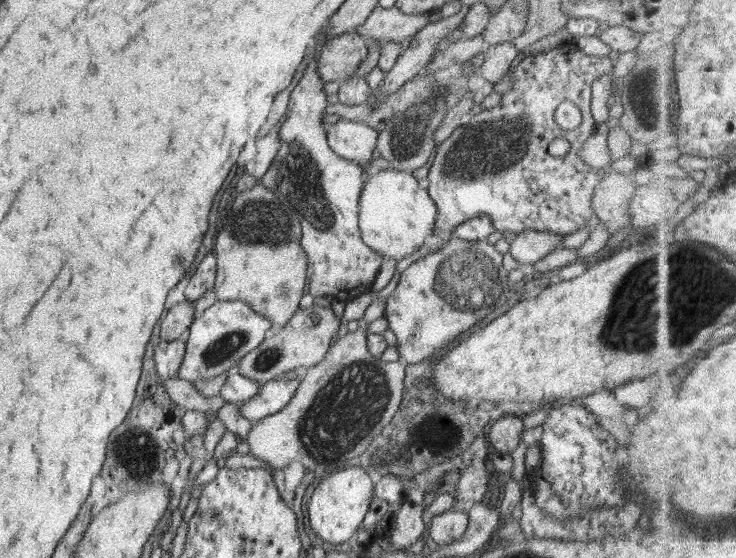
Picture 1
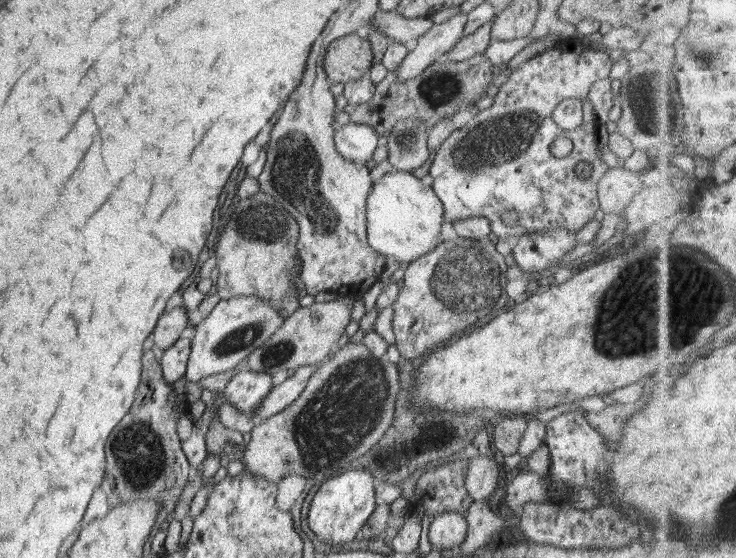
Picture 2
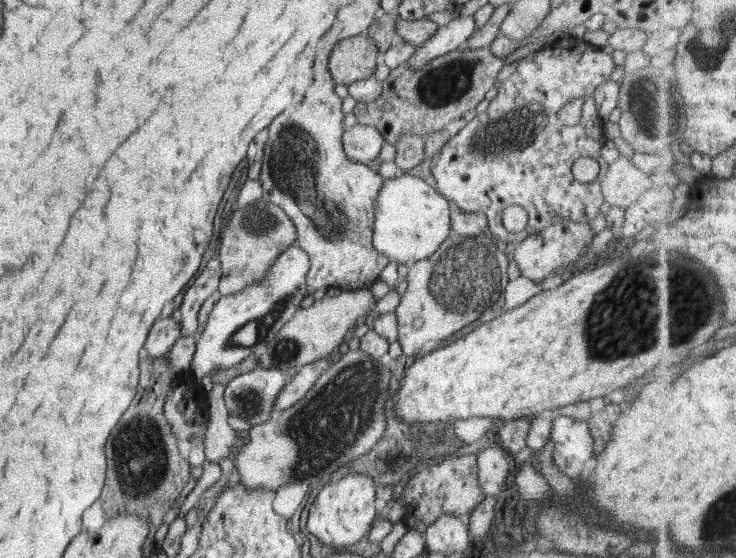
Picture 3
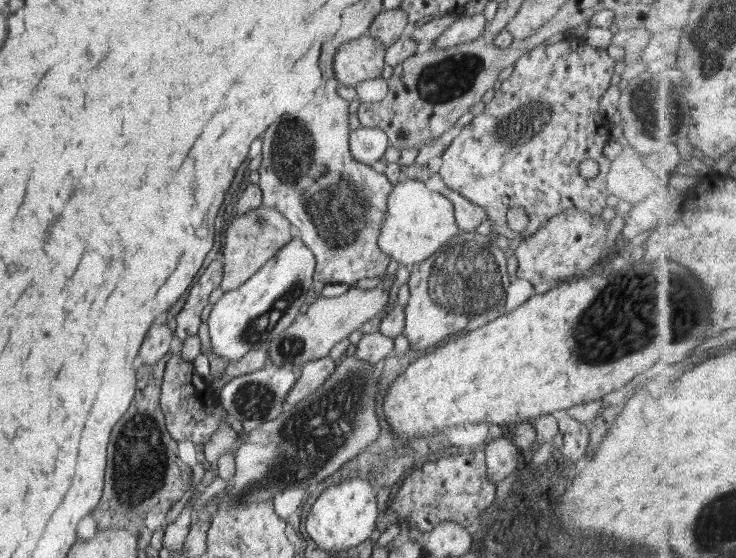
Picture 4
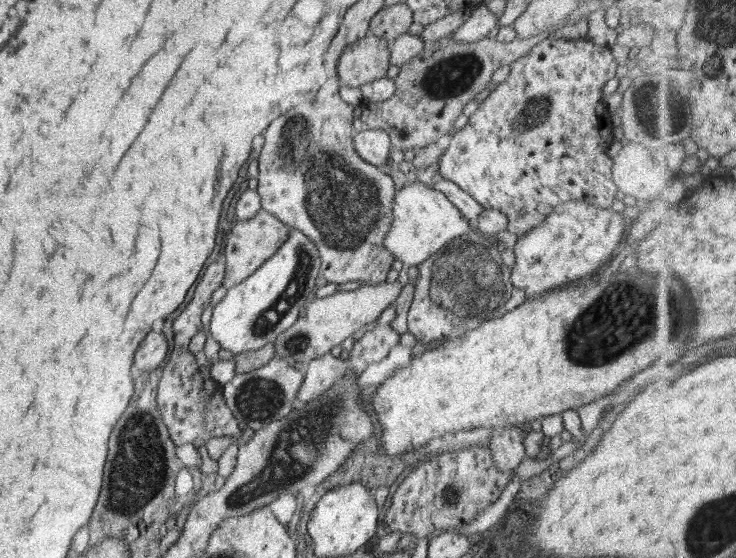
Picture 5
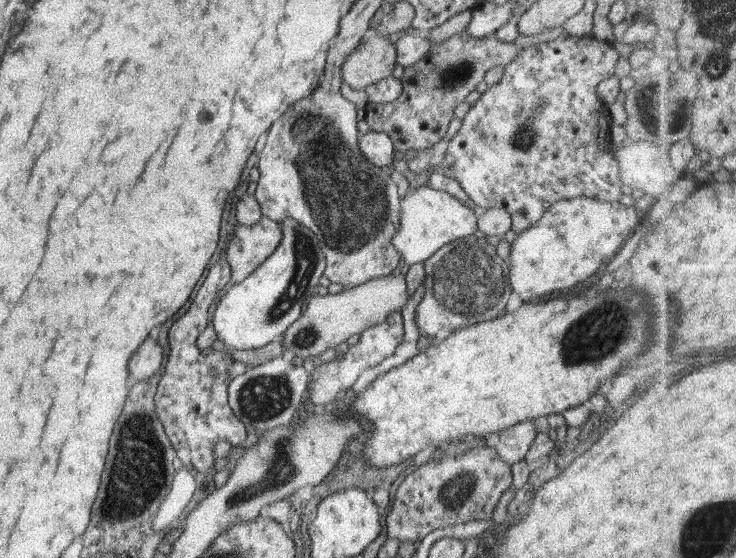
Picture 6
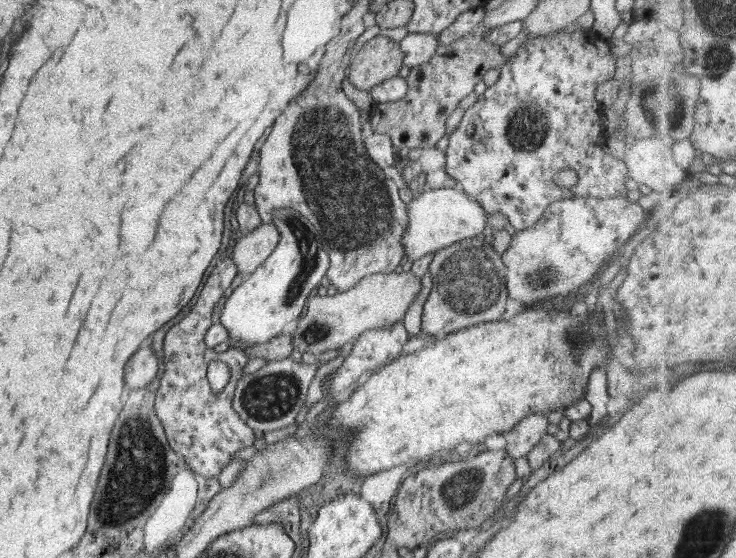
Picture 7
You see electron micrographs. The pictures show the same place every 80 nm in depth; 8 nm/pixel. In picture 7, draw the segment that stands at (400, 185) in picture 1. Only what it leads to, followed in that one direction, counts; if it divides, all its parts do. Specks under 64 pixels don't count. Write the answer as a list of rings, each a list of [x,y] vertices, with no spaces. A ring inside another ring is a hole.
[[[427,187],[421,193],[414,195],[412,201],[407,204],[408,207],[408,226],[401,243],[405,246],[405,254],[408,260],[414,262],[430,253],[436,253],[448,245],[460,242],[466,239],[475,239],[486,233],[487,212],[484,207],[466,191],[459,187],[444,187],[439,189]]]

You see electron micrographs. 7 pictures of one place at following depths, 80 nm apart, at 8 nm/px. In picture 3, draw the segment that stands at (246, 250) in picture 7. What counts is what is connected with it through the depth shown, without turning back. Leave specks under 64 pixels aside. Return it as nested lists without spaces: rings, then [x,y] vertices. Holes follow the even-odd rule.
[[[260,199],[254,204],[238,208],[221,237],[221,277],[218,291],[221,295],[228,296],[242,291],[249,284],[259,283],[276,257],[296,242],[297,230],[279,206]]]

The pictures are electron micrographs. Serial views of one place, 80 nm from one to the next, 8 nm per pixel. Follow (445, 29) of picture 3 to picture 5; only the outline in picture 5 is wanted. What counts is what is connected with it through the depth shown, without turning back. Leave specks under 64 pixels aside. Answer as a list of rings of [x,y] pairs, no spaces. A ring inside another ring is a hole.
[[[482,3],[458,30],[450,34],[450,38],[455,41],[465,41],[466,43],[477,41],[482,37],[486,37],[488,32],[494,30],[498,24],[496,14],[490,12],[487,6]]]

